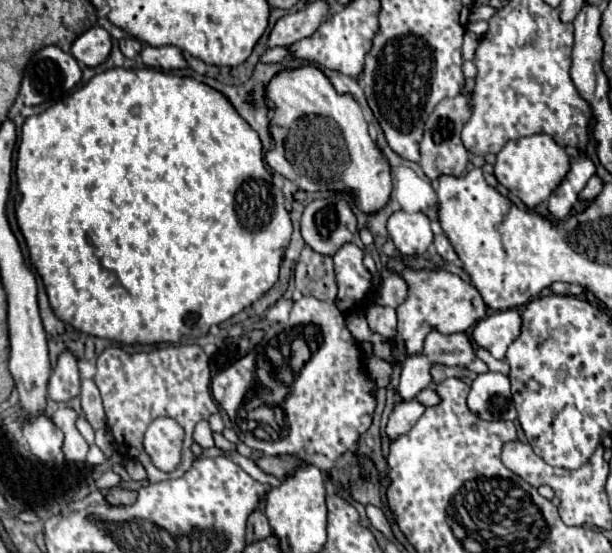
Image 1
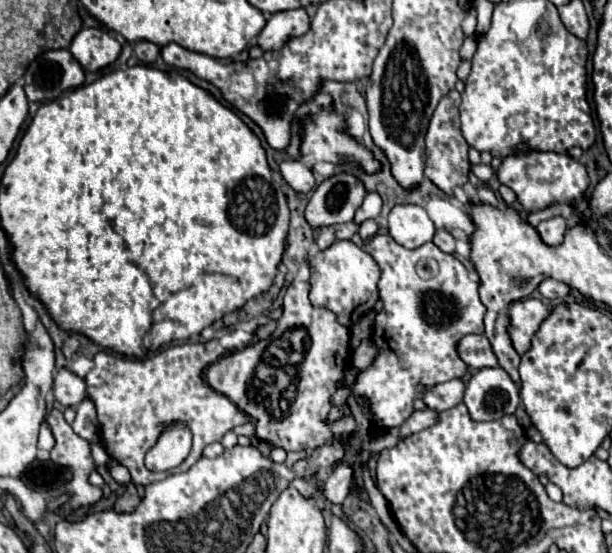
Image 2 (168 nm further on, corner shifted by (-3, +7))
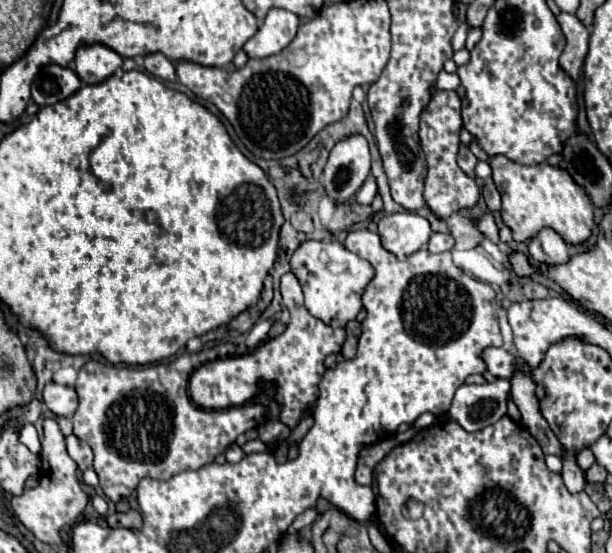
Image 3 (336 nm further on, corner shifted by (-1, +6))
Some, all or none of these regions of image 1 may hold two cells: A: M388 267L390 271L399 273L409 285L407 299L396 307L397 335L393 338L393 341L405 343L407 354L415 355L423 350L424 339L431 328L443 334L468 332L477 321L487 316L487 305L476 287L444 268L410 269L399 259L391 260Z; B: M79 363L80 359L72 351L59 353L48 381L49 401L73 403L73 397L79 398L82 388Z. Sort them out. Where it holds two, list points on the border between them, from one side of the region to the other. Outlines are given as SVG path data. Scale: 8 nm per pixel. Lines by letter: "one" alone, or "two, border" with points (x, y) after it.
A: one
B: one

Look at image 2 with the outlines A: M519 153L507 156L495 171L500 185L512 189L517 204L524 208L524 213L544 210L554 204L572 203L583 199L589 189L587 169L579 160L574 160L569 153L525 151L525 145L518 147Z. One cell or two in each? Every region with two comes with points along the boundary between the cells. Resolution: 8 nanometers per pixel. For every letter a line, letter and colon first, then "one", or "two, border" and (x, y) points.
A: one

